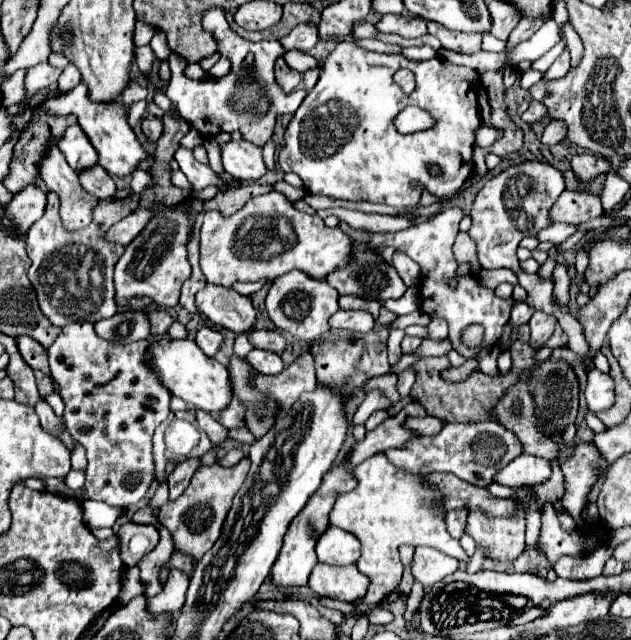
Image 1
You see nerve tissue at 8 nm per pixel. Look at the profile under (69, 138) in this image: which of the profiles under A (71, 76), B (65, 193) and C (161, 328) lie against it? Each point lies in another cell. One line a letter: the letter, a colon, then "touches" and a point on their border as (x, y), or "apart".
A: apart
B: touches (66, 160)
C: apart

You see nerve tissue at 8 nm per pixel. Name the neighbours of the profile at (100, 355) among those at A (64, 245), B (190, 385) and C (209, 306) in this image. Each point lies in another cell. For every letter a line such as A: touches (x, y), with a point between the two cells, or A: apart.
A: touches (78, 321)
B: touches (156, 373)
C: apart

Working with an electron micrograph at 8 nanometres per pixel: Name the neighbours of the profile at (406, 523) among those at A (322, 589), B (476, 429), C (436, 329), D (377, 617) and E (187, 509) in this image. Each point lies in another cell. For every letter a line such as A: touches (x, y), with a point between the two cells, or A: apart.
A: touches (368, 583)
B: touches (400, 467)
C: apart
D: touches (367, 608)
E: apart

